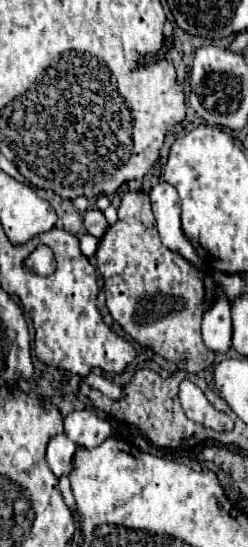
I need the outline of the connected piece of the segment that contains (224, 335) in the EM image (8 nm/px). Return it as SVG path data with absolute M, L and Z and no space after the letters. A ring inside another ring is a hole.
M217 300L203 316L203 342L213 352L225 354L231 348L231 306L225 300Z

